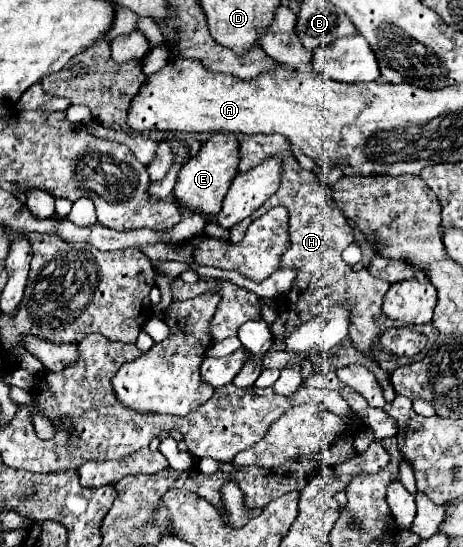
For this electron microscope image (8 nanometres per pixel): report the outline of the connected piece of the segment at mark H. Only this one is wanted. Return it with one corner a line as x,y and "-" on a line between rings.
271,134
271,136
239,136
241,140
241,164
239,172
247,172
261,164
267,158
281,160
281,184
279,190
255,212
255,218
265,214
269,208
283,204
289,210
289,248
281,256
279,268
293,268
297,270
297,276
293,280
293,286
289,292
279,296
277,306
277,320
269,326
271,334
277,340
285,340
299,324
305,324
307,320
329,312
331,306
343,304
349,308
349,340
359,348
361,352
369,352
373,346
373,338
383,334
383,328
399,326
397,322
389,320
381,312
383,296
389,288
385,280
379,280
371,274
357,274
351,270
349,264
343,262
341,252
353,242
353,230
347,224
345,216
339,212
339,208
333,206
331,190
327,190
319,184
319,180
309,172
303,170
297,160
293,146
285,136

